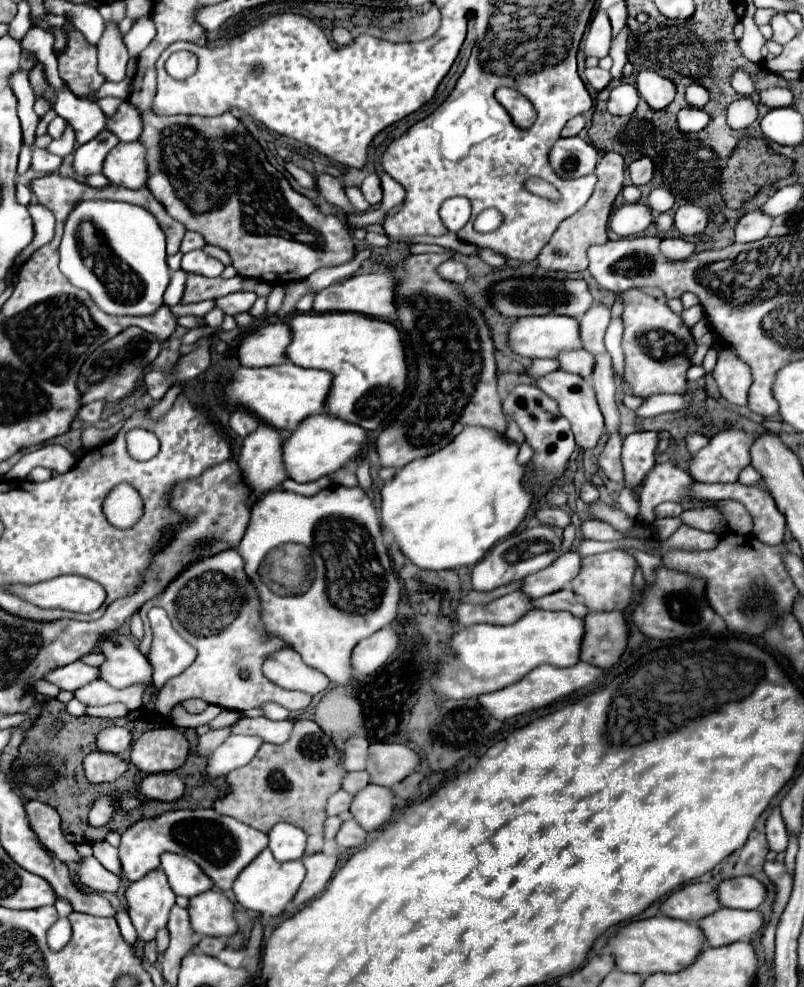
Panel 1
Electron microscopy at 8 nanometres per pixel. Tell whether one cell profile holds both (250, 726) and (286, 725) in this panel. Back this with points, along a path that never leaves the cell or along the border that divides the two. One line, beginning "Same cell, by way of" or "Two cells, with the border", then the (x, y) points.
Same cell, by way of (268, 727)

